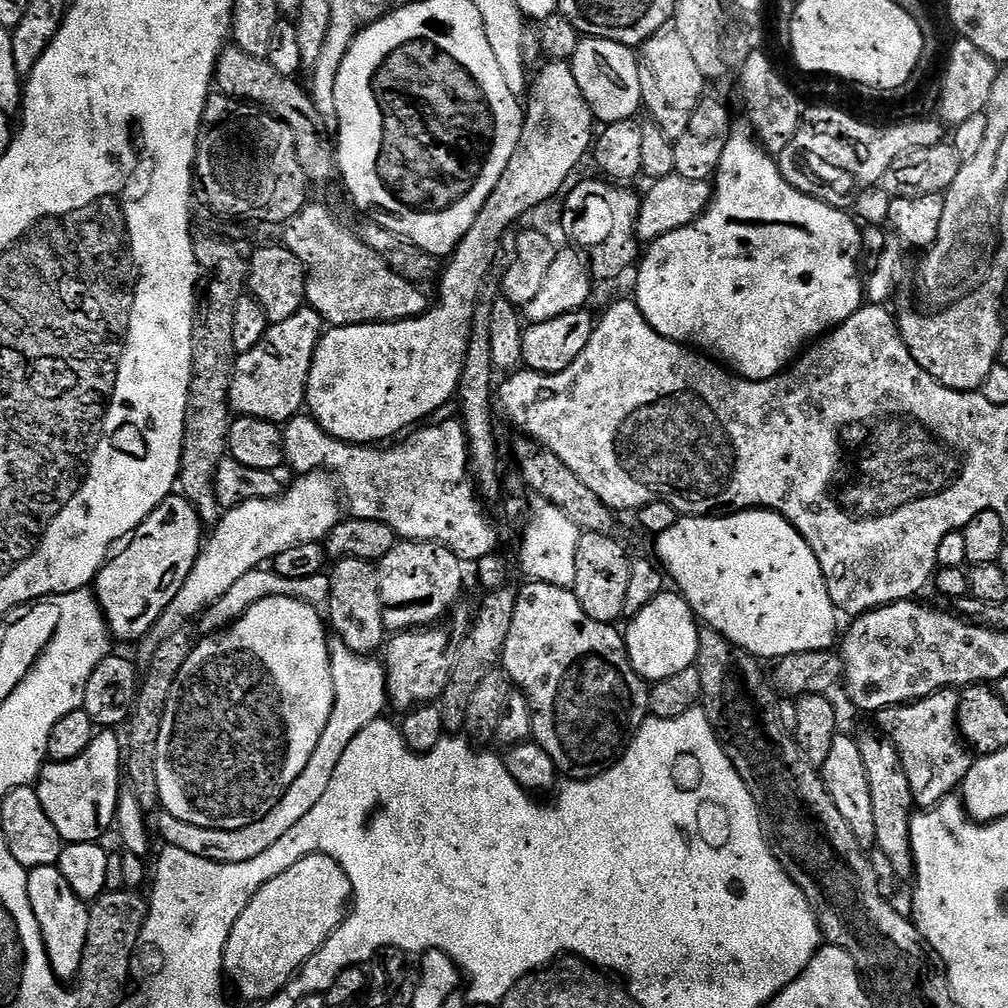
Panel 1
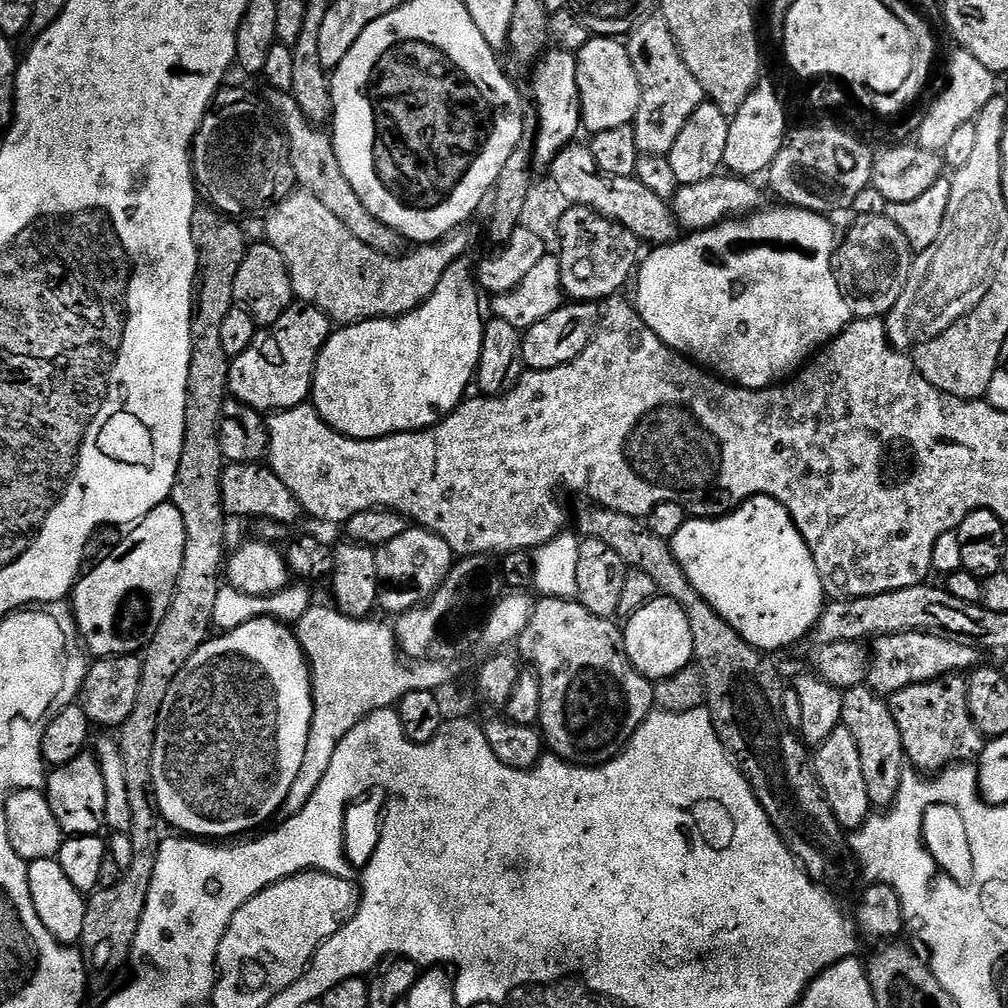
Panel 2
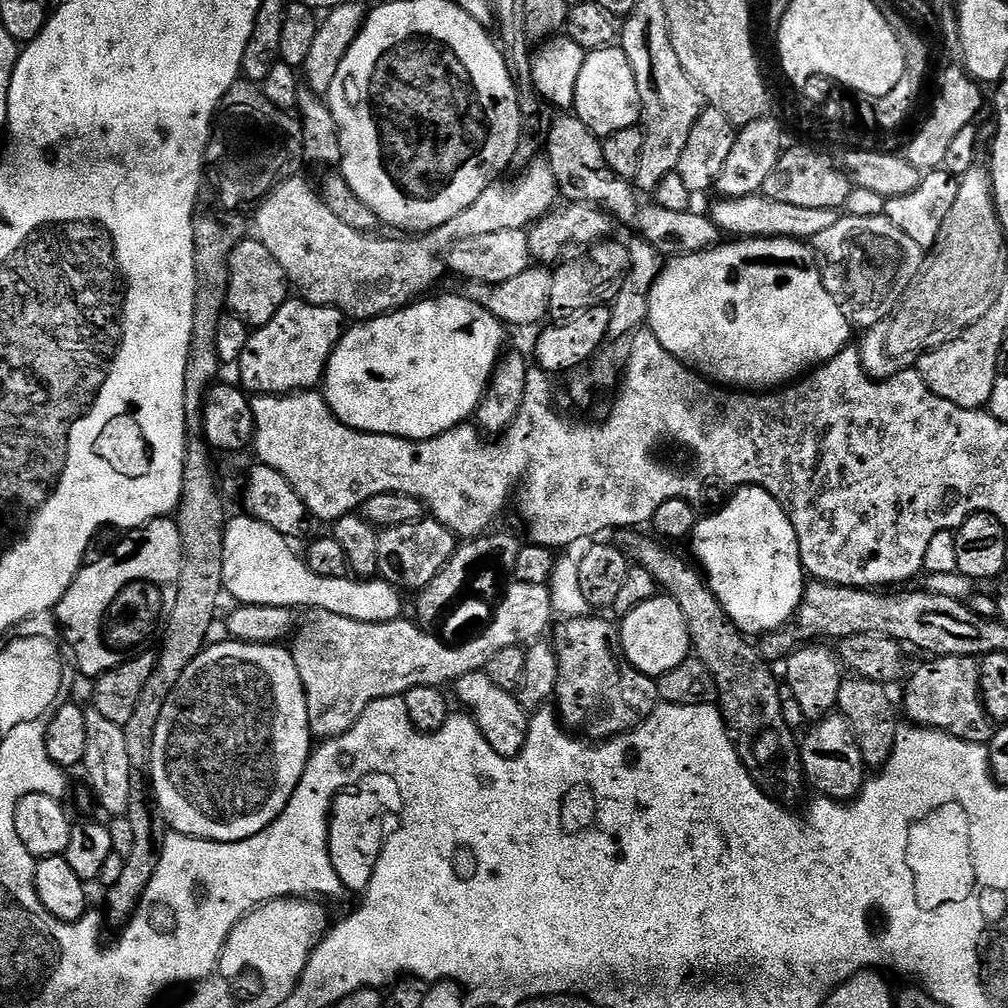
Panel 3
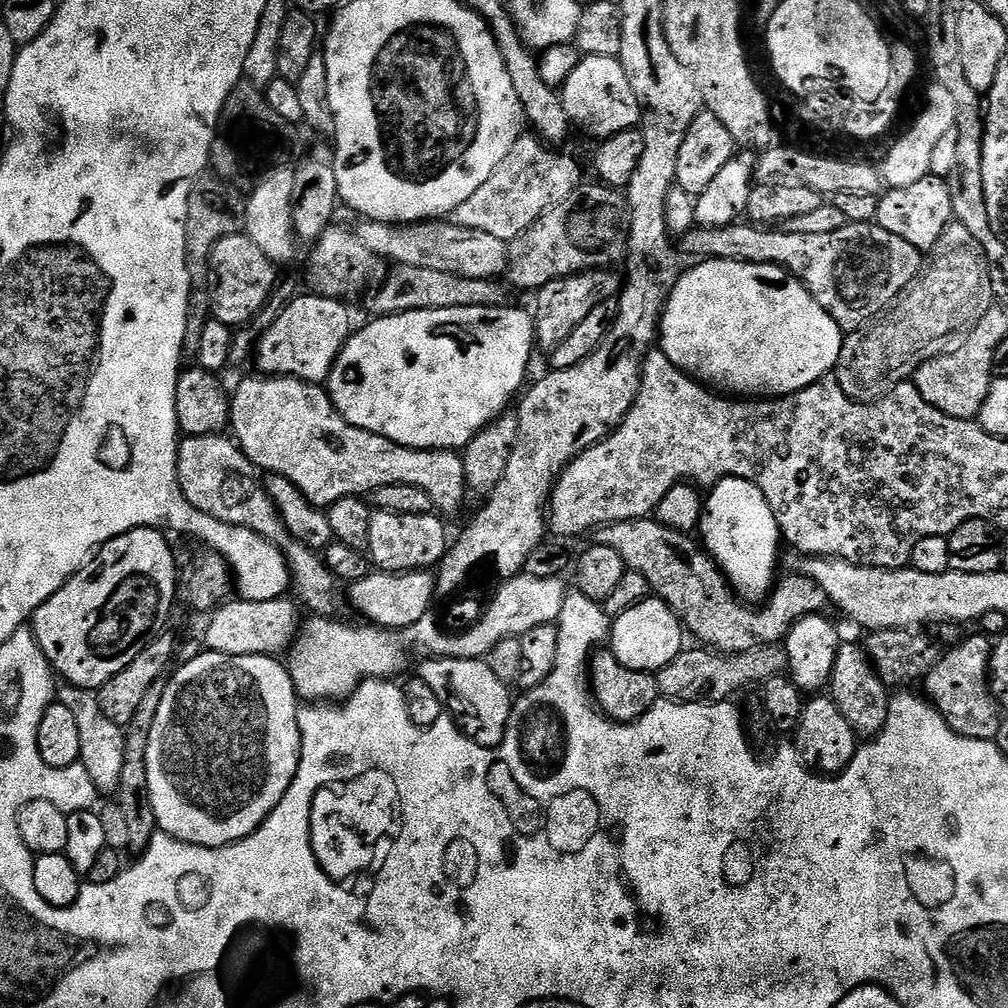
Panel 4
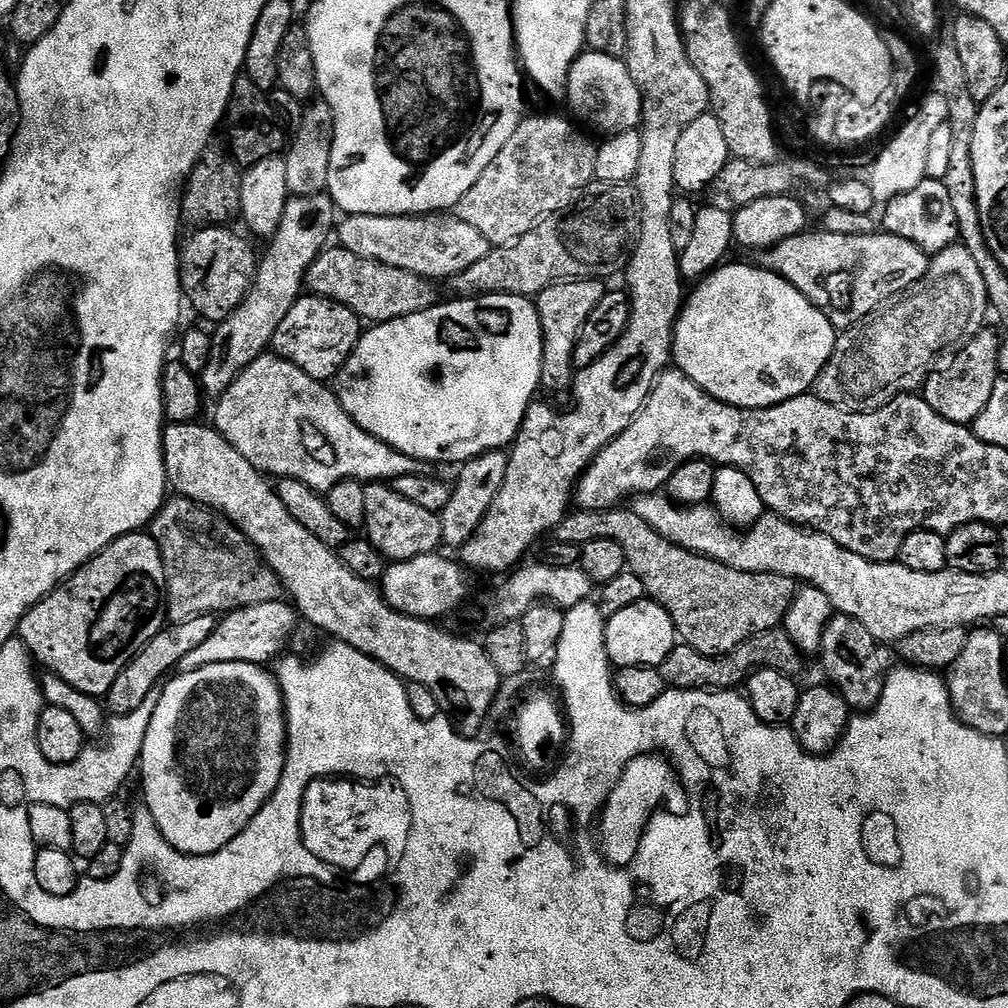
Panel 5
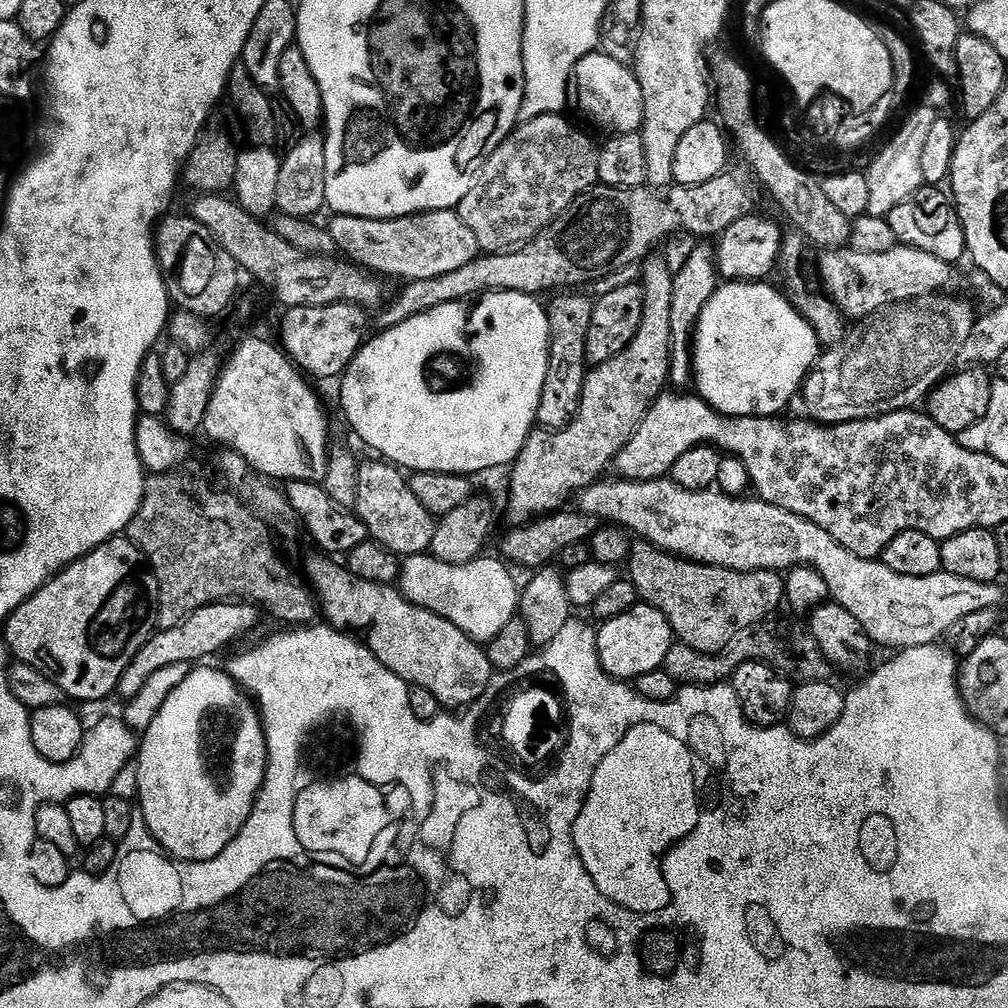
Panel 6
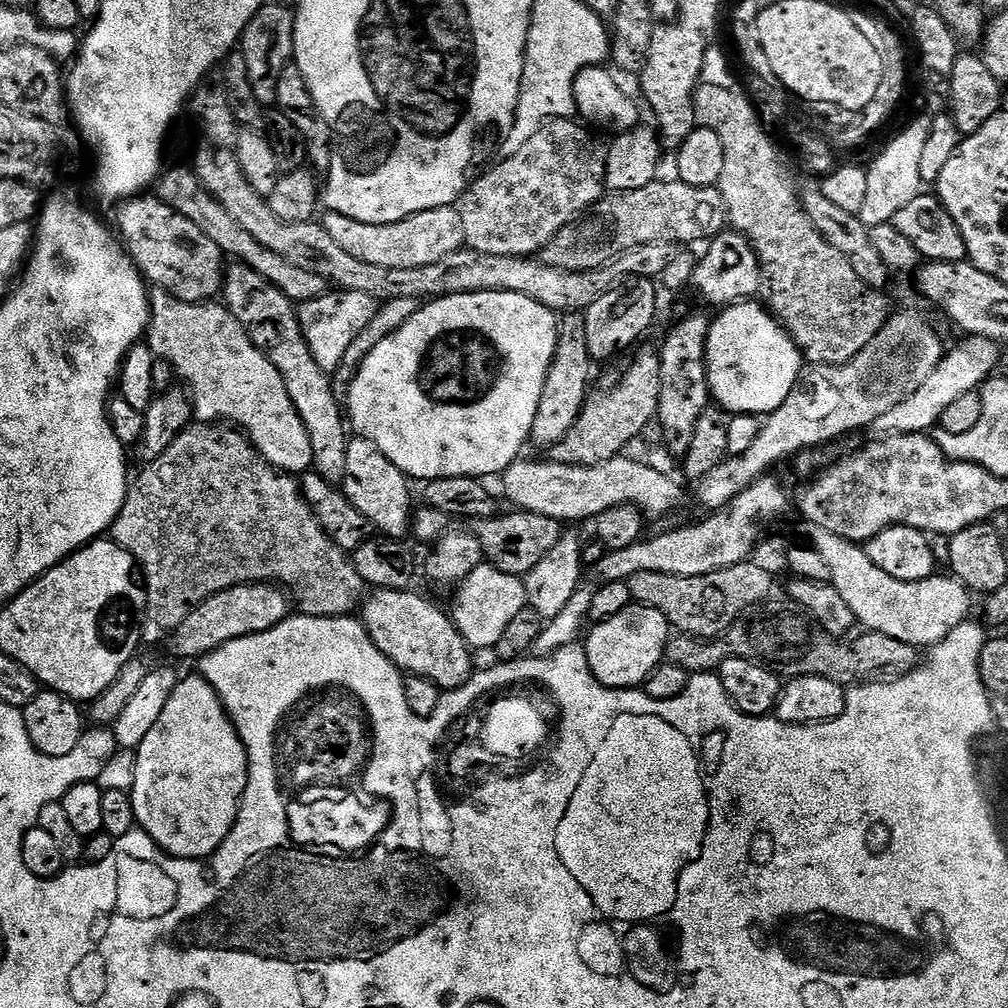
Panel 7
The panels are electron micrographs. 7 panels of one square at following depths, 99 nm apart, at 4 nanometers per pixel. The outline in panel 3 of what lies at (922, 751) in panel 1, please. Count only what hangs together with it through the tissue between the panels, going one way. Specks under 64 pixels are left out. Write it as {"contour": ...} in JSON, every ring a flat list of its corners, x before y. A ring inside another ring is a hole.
{"contour":[[938,656,927,661,929,664,924,664,912,677,907,677,908,685,904,688,904,708,902,704,902,712,909,716,913,725,922,728,935,728,938,732,945,732,948,736,953,736,959,740,965,740,971,744,983,744,985,746,991,745,992,737,994,735,994,725,992,719,986,714,984,704,980,700,980,660,975,656]]}

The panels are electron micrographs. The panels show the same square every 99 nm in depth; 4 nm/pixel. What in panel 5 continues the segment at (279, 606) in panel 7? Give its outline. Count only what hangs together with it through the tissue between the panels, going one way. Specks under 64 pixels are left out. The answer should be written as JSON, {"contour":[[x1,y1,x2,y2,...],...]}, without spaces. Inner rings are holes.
{"contour":[[199,616,190,618,190,622,169,623,158,634,154,634,154,638,150,638,150,642,146,642,146,646,139,654,124,667,122,674,114,678,106,697,107,711,112,716,120,716,137,710,138,706,142,706,150,690,161,686,165,677,179,669,182,658,186,658,186,654,190,654,197,646,202,646,202,642,206,642,206,638,214,634,217,623,216,616]]}

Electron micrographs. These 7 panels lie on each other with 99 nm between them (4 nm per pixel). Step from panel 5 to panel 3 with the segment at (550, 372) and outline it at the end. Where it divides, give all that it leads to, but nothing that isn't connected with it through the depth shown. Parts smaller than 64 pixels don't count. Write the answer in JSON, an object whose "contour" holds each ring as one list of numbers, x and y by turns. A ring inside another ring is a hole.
{"contour":[[601,242,591,245,585,251,588,252,585,256,580,256,577,260,570,261,569,264,561,263,552,272,548,307,553,313,575,314,585,312,587,308,593,308,599,304,611,305,616,299,621,284,627,278,630,268,630,254,627,247,623,243,612,243]]}

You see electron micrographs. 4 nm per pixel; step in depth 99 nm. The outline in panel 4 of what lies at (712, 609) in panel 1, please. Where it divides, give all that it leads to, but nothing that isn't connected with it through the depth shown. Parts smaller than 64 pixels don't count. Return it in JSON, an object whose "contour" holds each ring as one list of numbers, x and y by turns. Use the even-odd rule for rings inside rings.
{"contour":[[721,480,718,486,711,489,710,495,712,500,710,496,710,502,704,505,703,547,719,563,720,571,727,576,728,583,734,586,741,600,763,601,769,595,770,585,777,579,778,529,774,514,768,510,766,498,760,495,759,488,748,480]]}

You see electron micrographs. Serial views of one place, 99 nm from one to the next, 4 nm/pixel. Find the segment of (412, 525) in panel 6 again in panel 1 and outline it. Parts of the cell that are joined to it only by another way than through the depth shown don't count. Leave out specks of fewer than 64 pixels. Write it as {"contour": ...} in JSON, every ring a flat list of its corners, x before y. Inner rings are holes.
{"contour":[[427,540,397,542,394,550,390,550,390,554,378,562,378,586,382,590,385,629,395,634,405,630,419,630,443,621,440,619,455,606,464,588,464,568,465,565,453,554,451,548,443,544,433,544]]}

